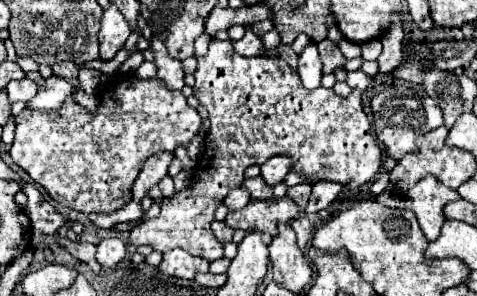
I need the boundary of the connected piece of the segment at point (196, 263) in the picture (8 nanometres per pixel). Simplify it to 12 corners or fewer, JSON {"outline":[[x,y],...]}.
{"outline":[[184,249],[164,253],[158,267],[164,275],[194,279],[208,273],[208,261]]}

